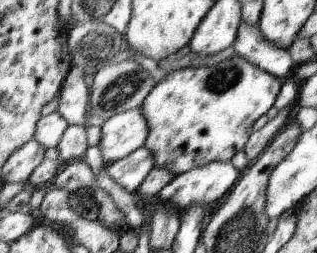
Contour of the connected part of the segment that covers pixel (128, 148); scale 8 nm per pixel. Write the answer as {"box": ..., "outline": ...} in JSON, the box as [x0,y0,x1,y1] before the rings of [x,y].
{"box":[97,110,149,164],"outline":[[[141,110],[121,112],[105,120],[105,124],[101,124],[101,138],[97,142],[103,162],[113,164],[143,148],[147,132],[149,128],[141,116]]]}

